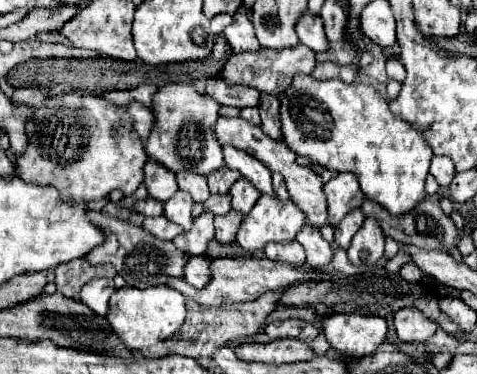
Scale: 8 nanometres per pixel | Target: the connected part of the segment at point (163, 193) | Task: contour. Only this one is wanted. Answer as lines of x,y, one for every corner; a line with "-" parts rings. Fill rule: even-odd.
151,159
145,165
145,181
147,191
157,201
167,201
177,191
175,173
167,167
161,167
161,163
153,163

